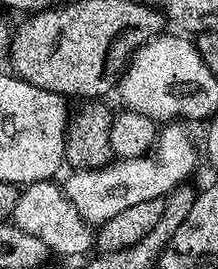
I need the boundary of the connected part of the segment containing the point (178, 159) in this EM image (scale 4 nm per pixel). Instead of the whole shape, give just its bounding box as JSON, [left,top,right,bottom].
[63,122,199,224]

